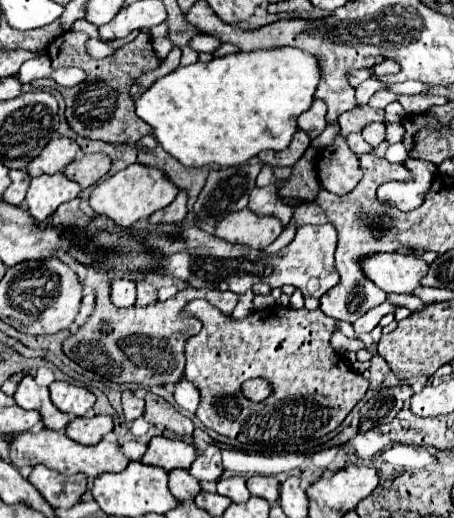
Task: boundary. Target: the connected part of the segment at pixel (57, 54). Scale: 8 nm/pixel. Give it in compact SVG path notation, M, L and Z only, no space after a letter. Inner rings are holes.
M66 32L62 34L62 38L54 40L46 54L52 60L52 68L62 68L62 66L80 66L86 72L86 80L78 86L66 88L56 84L52 78L44 78L44 80L34 80L32 86L34 88L56 88L58 92L62 92L64 100L66 100L66 120L70 124L70 128L84 138L92 138L92 140L104 140L104 142L124 142L124 144L136 144L142 136L152 134L150 126L146 126L146 122L142 122L136 114L134 114L134 100L130 96L130 86L148 70L154 70L158 66L158 58L152 52L152 38L146 32L140 32L132 42L124 44L122 48L118 48L112 56L104 58L104 60L94 60L86 54L84 42L88 40L88 36L84 32ZM150 48L148 56L144 56L142 50Z

